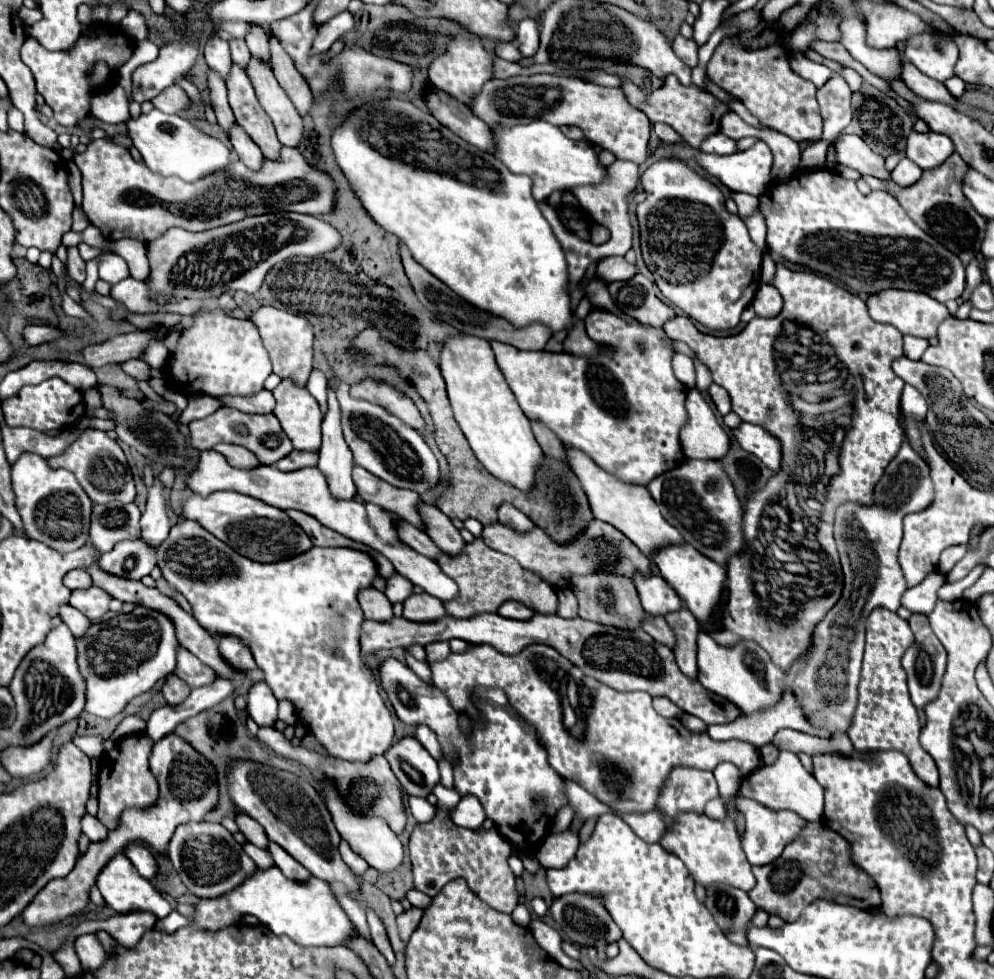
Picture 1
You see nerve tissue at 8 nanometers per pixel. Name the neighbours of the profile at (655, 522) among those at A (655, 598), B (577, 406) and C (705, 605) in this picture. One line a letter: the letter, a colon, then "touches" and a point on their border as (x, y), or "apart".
A: apart
B: touches (603, 468)
C: touches (665, 546)

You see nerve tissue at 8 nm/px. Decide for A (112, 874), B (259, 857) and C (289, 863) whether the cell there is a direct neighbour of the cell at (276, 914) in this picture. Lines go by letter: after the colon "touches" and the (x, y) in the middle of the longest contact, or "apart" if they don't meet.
A: touches (165, 916)
B: touches (265, 867)
C: touches (288, 877)

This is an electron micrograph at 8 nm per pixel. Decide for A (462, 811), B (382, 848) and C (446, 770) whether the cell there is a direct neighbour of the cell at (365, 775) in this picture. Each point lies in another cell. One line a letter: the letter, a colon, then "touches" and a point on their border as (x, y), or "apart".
A: apart
B: touches (355, 812)
C: apart

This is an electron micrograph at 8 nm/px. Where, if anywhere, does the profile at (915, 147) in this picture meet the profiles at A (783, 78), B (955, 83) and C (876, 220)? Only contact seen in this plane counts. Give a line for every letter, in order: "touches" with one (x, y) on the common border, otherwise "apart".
A: apart
B: apart
C: apart

